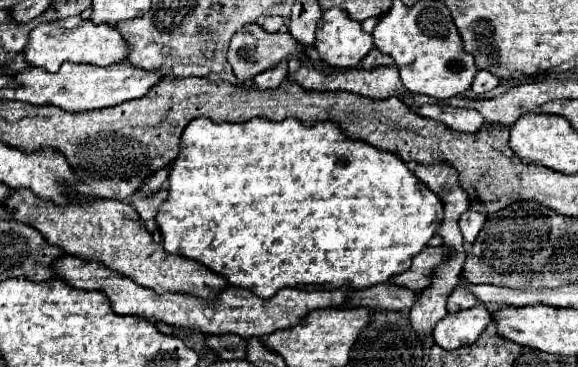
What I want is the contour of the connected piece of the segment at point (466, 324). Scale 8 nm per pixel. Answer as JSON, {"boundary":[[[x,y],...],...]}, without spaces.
{"boundary":[[[479,304],[457,314],[447,314],[433,330],[433,340],[445,350],[471,346],[491,322],[491,312]]]}

